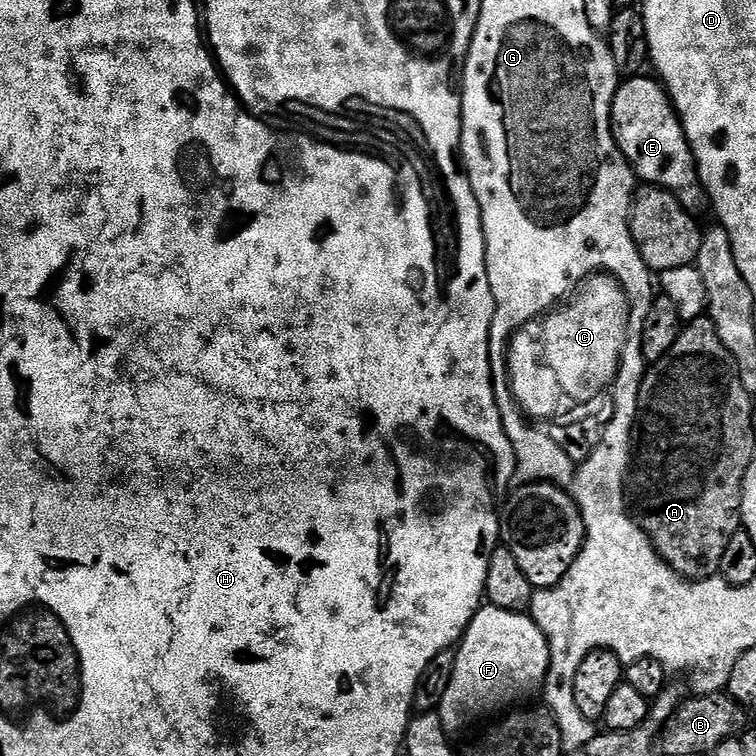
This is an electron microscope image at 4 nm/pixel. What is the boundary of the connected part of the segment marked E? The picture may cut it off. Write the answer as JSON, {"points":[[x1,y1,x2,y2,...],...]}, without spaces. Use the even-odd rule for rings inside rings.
{"points":[[637,74,627,77,617,87,612,103,612,133,616,139,616,145,620,148,620,153,628,159,632,171,645,185,666,189,687,212,699,214,703,208,709,207,710,201,708,192,700,180,700,172,696,169,696,159,684,133,684,124,680,121,676,109,672,107,672,97,668,95,663,83,649,76]]}

